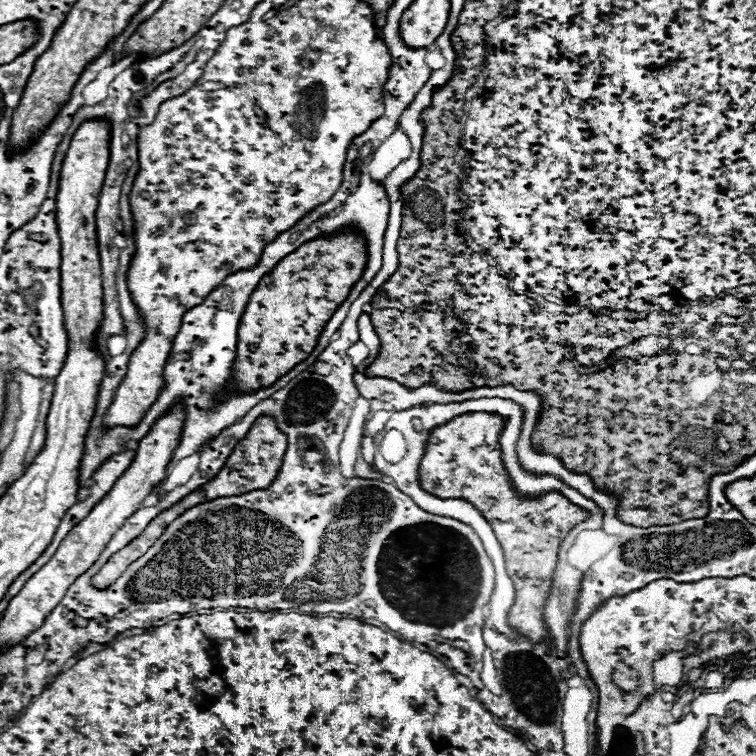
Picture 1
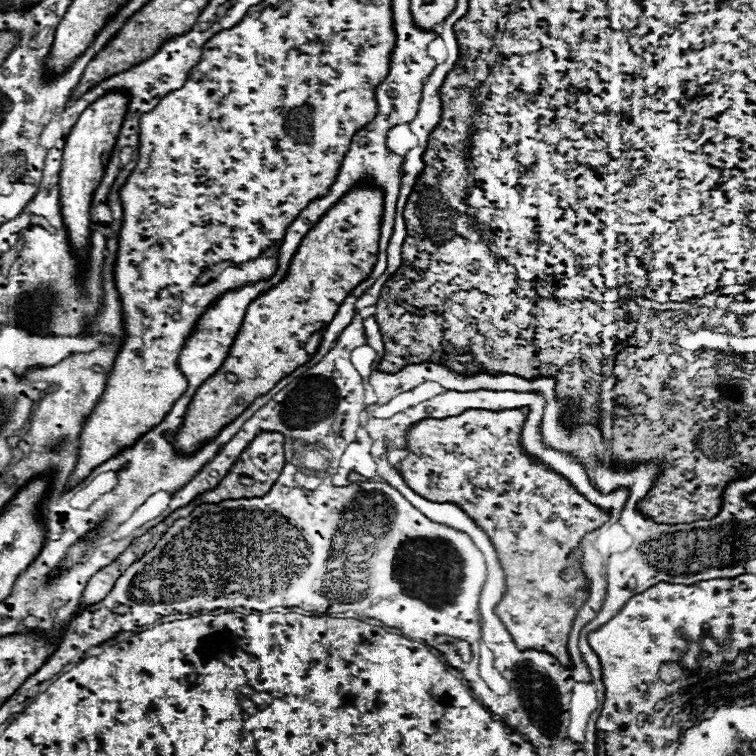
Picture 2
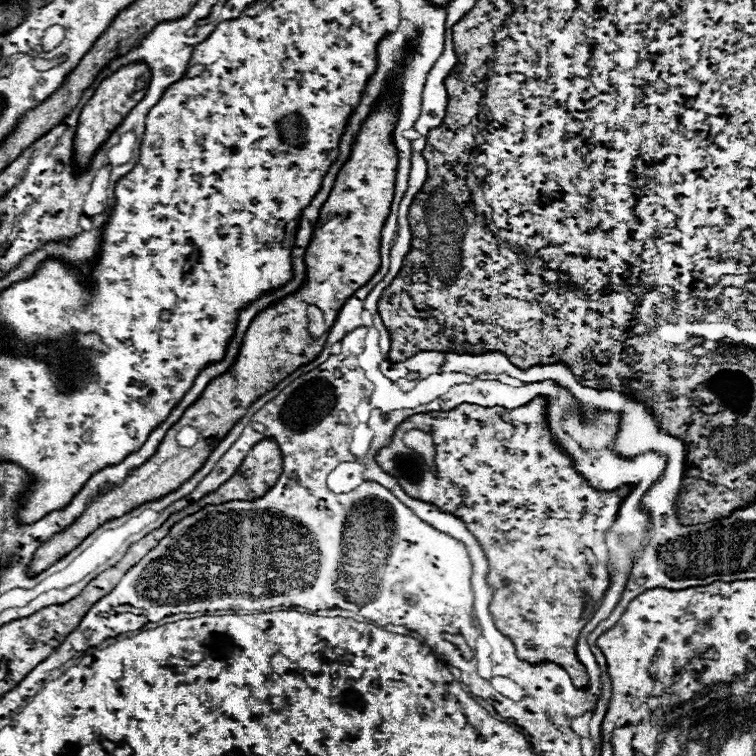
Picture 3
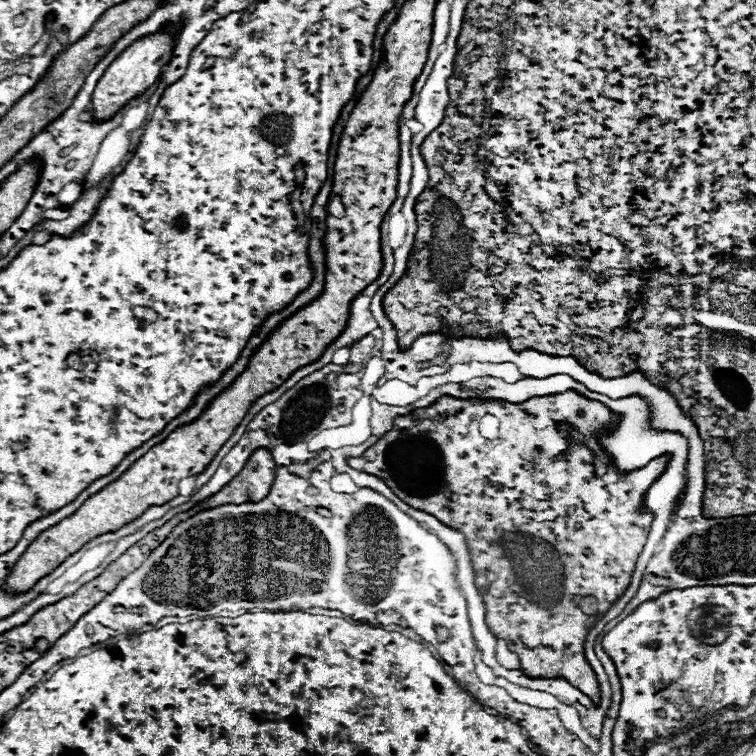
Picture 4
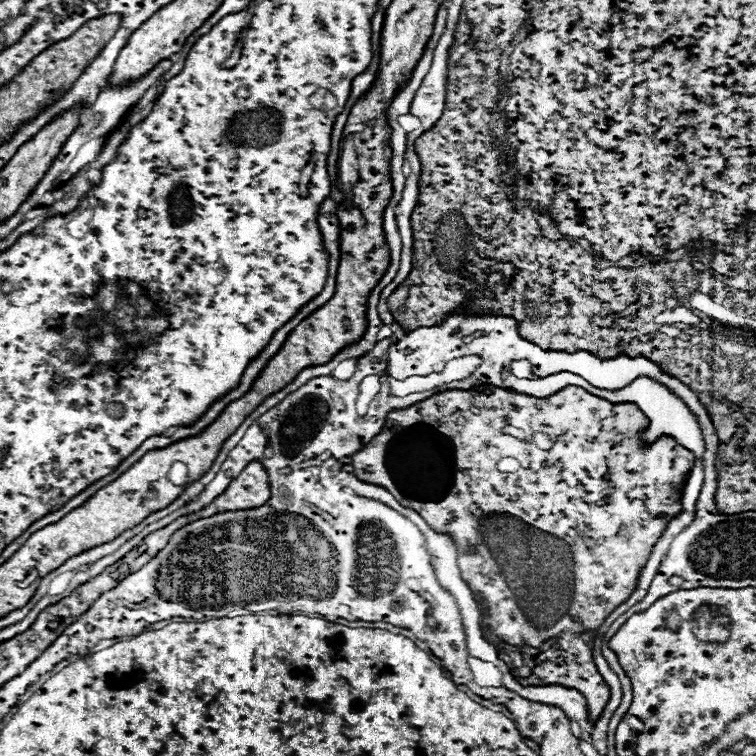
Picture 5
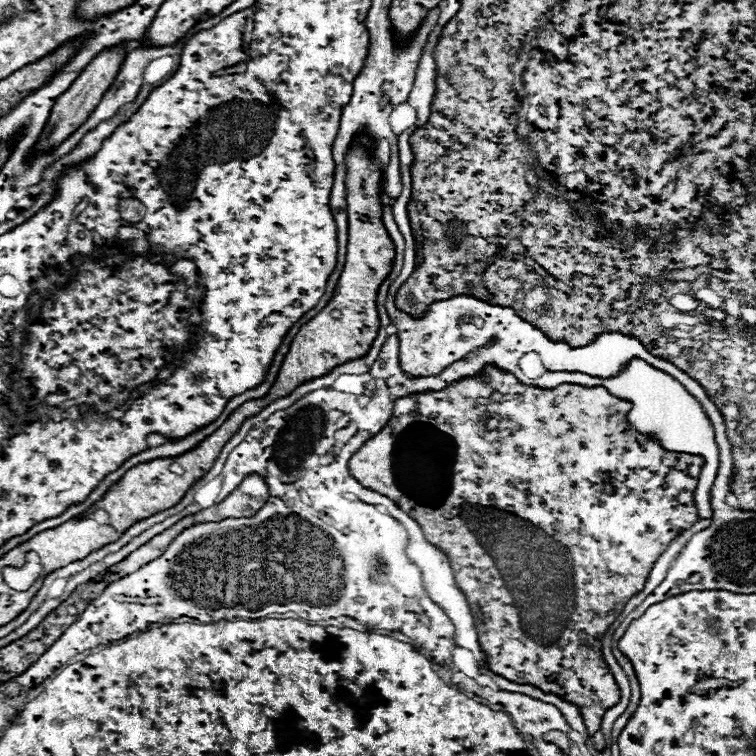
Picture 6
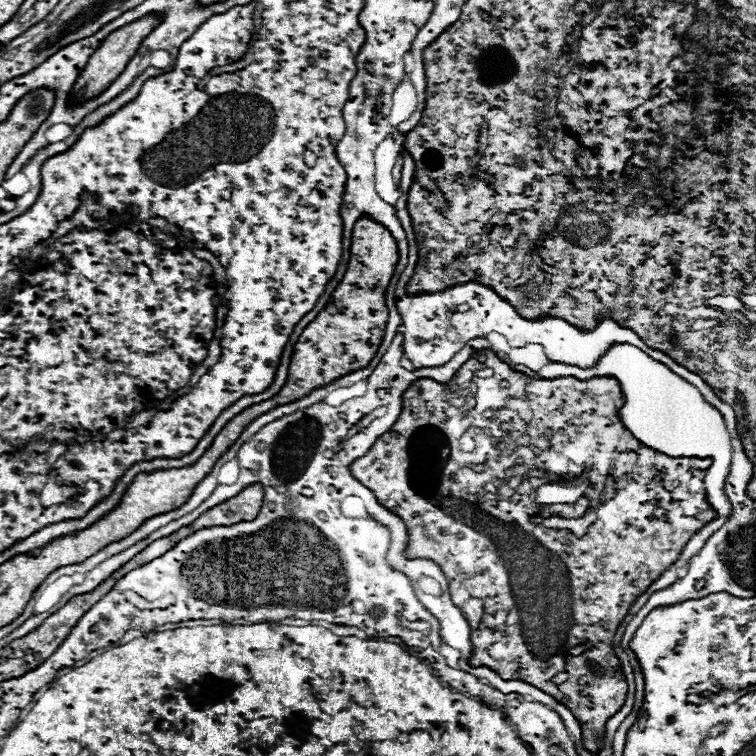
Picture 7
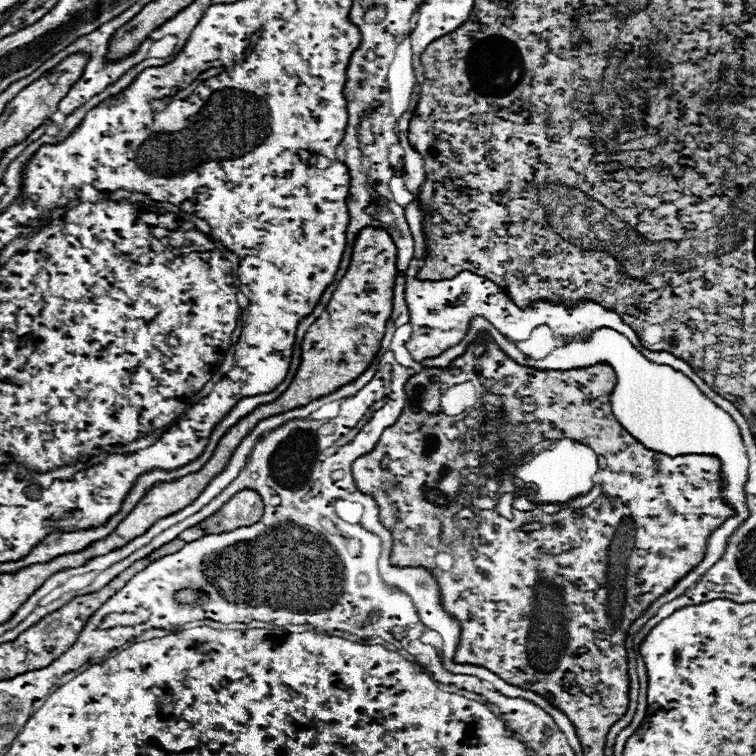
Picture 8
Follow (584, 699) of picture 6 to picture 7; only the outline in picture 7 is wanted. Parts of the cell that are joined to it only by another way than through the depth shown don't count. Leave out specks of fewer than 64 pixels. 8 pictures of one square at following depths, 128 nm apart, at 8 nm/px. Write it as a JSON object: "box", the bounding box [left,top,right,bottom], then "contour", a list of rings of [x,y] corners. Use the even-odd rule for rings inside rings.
{"box":[350,350,716,754],"contour":[[[484,350],[468,360],[456,372],[454,380],[458,392],[450,392],[448,386],[436,384],[434,380],[418,380],[412,384],[402,396],[402,412],[396,424],[384,432],[364,456],[350,464],[350,472],[376,494],[380,504],[396,512],[408,524],[408,556],[430,558],[444,568],[448,576],[448,592],[456,606],[462,606],[472,596],[482,598],[484,616],[480,628],[472,630],[474,654],[468,662],[472,666],[492,668],[494,672],[500,672],[504,680],[524,680],[560,700],[580,720],[584,728],[584,748],[596,754],[596,736],[604,734],[606,720],[622,708],[628,692],[620,662],[612,650],[614,632],[630,604],[678,558],[680,548],[684,548],[692,532],[698,532],[706,522],[716,518],[716,512],[706,502],[704,490],[704,472],[710,468],[712,460],[672,458],[640,444],[634,436],[628,436],[618,414],[624,406],[624,394],[616,378],[576,380],[568,376],[534,380],[512,370],[494,352]],[[458,396],[466,398],[466,406],[448,406],[450,398]],[[510,398],[526,400],[532,418],[522,420],[516,410],[510,410]],[[488,408],[500,408],[496,420],[484,416]],[[584,424],[592,424],[596,432],[612,432],[612,444],[600,448],[600,468],[576,460],[572,432],[584,436]],[[466,434],[474,442],[472,450],[462,450],[462,436]],[[570,462],[582,466],[590,480],[586,494],[578,502],[544,506],[536,504],[532,496],[516,494],[516,488],[524,480],[530,480],[528,474],[532,468],[562,472]],[[606,476],[614,478],[616,496],[600,506],[598,496]],[[588,508],[596,508],[598,518],[582,538],[576,538],[570,530],[550,530],[530,520],[530,516],[580,518]],[[536,540],[540,540],[544,548],[552,548],[552,552],[564,560],[564,568],[568,568],[568,584],[560,584],[560,588],[540,588],[540,584],[536,584],[536,548],[528,548],[528,556],[524,556],[524,544],[536,544]],[[558,672],[568,672],[570,678],[562,684],[554,684],[552,678]]]}

